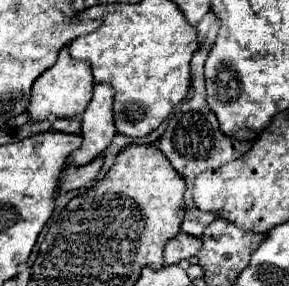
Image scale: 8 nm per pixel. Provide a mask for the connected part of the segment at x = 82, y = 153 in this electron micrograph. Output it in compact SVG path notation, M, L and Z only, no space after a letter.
M97 84L93 100L81 118L81 146L69 156L69 164L83 166L93 162L105 152L115 136L113 124L113 88L109 84Z

